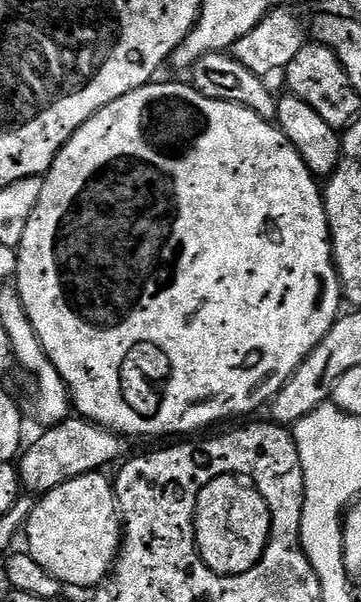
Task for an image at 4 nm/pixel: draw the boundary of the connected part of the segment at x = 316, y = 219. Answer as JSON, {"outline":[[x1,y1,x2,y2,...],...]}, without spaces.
{"outline":[[151,82,142,88,132,90,124,94,124,98,116,98,108,106,104,106,80,130,72,134,72,138,62,149,59,150,57,158,52,162,50,171,45,173,40,190,40,202,36,202,36,210,32,210,32,218,28,218,28,227,24,229,24,238,18,247,18,270,16,275,16,287,20,298,24,302,24,310,28,310,28,318,32,322,32,330,36,330,36,338,40,338,40,346,44,346,44,354,56,366,60,378,64,378,66,388,70,393,72,408,83,420,91,420,102,428,108,428,118,433,123,438,130,436,174,436,170,438,182,438,185,432,198,434,201,428,210,428,229,416,246,416,257,408,265,409,273,400,274,395,281,390,292,378,292,374,320,346,320,342,332,330,340,313,343,311,344,297,342,294,342,283,338,281,338,267,334,265,334,249,330,247,330,223,326,217,326,202,323,189,319,181,308,170,308,166,300,158,300,154,292,146,277,123,260,118,252,110,244,106,228,102,220,102,212,98,204,98,194,87,178,85,173,82,158,84]]}

